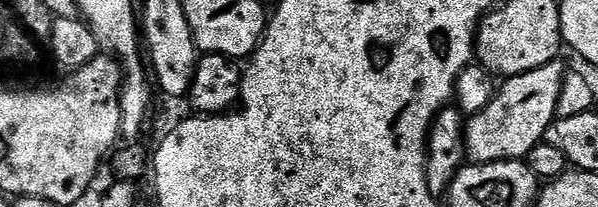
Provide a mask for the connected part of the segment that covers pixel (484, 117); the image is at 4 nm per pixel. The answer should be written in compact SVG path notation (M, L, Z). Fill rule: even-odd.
M556 59L536 70L528 70L524 74L501 81L500 87L488 102L488 106L484 106L484 110L480 110L466 121L466 155L471 161L491 164L497 160L520 160L526 157L537 144L545 141L548 126L558 115L556 102L560 98L560 86L568 71L568 65L564 60Z

